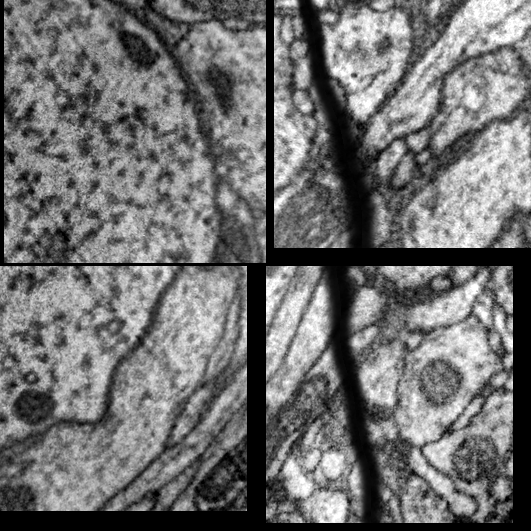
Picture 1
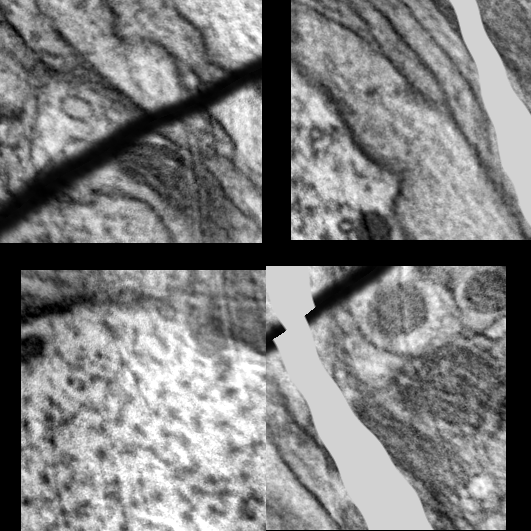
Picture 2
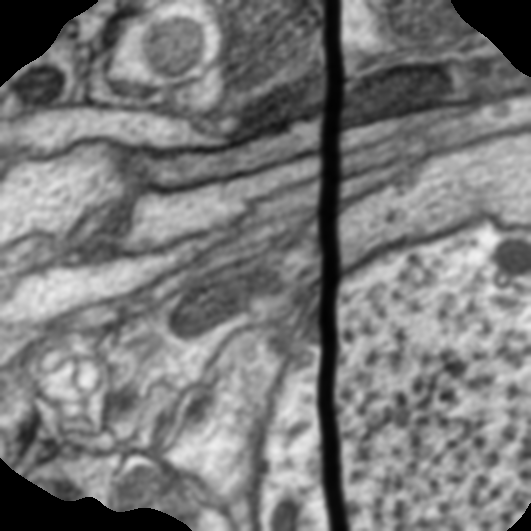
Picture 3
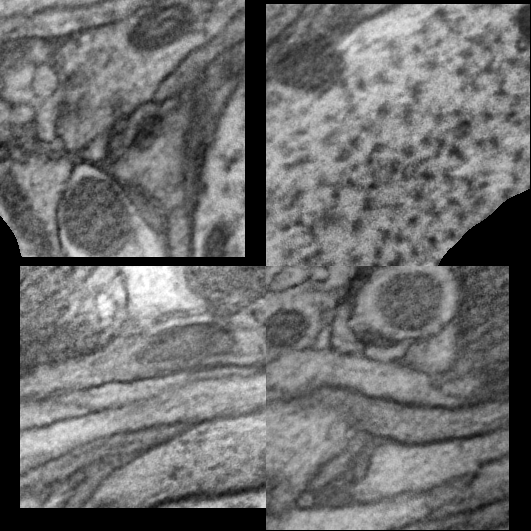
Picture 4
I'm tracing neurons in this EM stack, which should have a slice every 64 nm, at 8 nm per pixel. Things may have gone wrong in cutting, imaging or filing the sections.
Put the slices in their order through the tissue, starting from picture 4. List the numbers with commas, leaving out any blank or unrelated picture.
4, 3, 2, 1

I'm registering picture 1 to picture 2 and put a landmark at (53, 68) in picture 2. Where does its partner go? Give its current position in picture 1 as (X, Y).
(414, 22)

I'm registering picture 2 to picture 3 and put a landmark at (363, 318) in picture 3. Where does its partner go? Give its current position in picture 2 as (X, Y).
(255, 401)

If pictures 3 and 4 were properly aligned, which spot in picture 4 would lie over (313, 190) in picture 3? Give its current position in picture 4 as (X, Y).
(50, 436)

